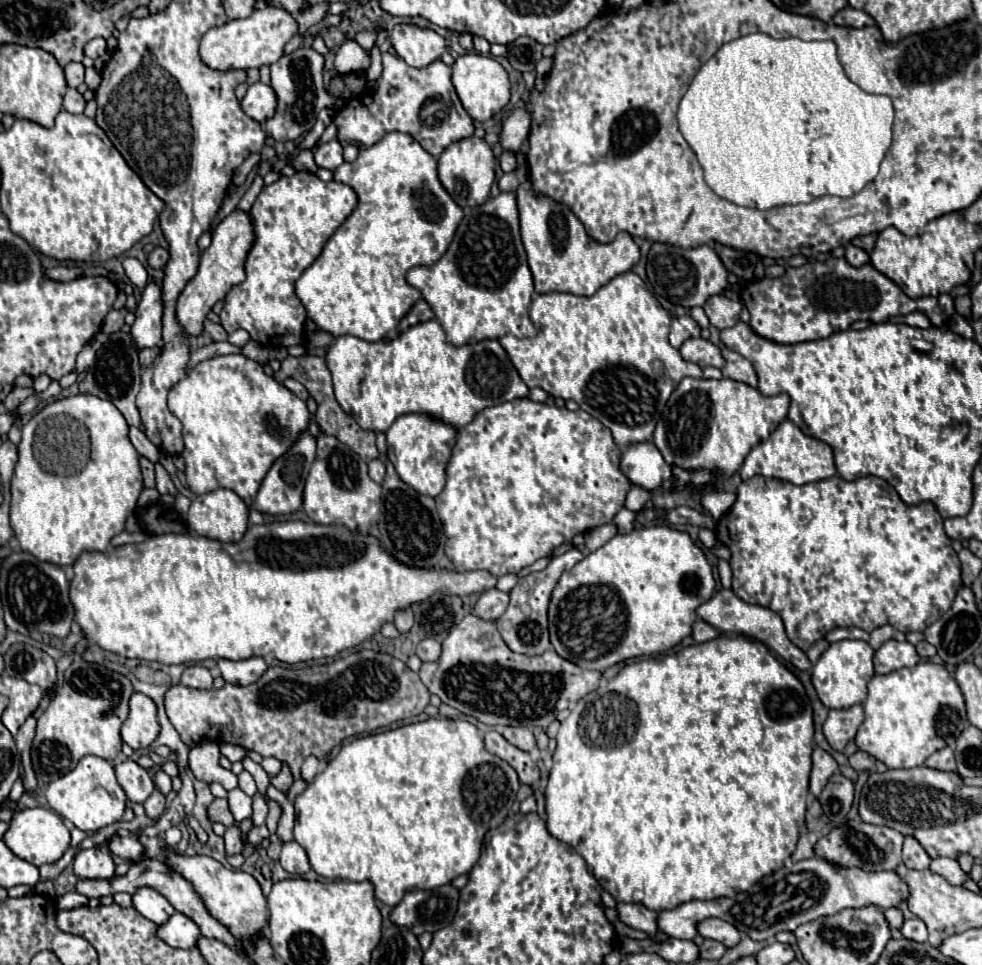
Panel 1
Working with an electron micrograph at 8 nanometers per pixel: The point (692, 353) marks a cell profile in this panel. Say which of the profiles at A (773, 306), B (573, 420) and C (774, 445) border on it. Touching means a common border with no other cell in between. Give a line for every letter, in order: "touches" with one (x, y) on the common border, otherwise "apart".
A: apart
B: apart
C: apart

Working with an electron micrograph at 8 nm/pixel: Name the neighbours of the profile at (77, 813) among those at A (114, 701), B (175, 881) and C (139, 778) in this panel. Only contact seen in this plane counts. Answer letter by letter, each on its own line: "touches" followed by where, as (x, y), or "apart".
A: touches (77, 763)
B: apart
C: touches (118, 782)

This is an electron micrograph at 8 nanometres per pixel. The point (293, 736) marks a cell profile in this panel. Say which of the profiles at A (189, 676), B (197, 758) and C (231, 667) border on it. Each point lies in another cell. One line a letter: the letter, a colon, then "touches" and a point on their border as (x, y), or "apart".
A: touches (195, 688)
B: touches (204, 740)
C: touches (251, 683)

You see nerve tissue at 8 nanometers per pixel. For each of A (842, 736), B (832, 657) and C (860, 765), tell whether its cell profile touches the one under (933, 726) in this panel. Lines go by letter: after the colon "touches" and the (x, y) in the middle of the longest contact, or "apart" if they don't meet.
A: touches (862, 722)
B: touches (866, 688)
C: touches (868, 753)

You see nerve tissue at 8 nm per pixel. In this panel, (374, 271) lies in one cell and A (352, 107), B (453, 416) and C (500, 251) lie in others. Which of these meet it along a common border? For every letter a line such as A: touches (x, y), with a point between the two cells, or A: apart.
A: touches (407, 134)
B: touches (360, 338)
C: touches (434, 262)

